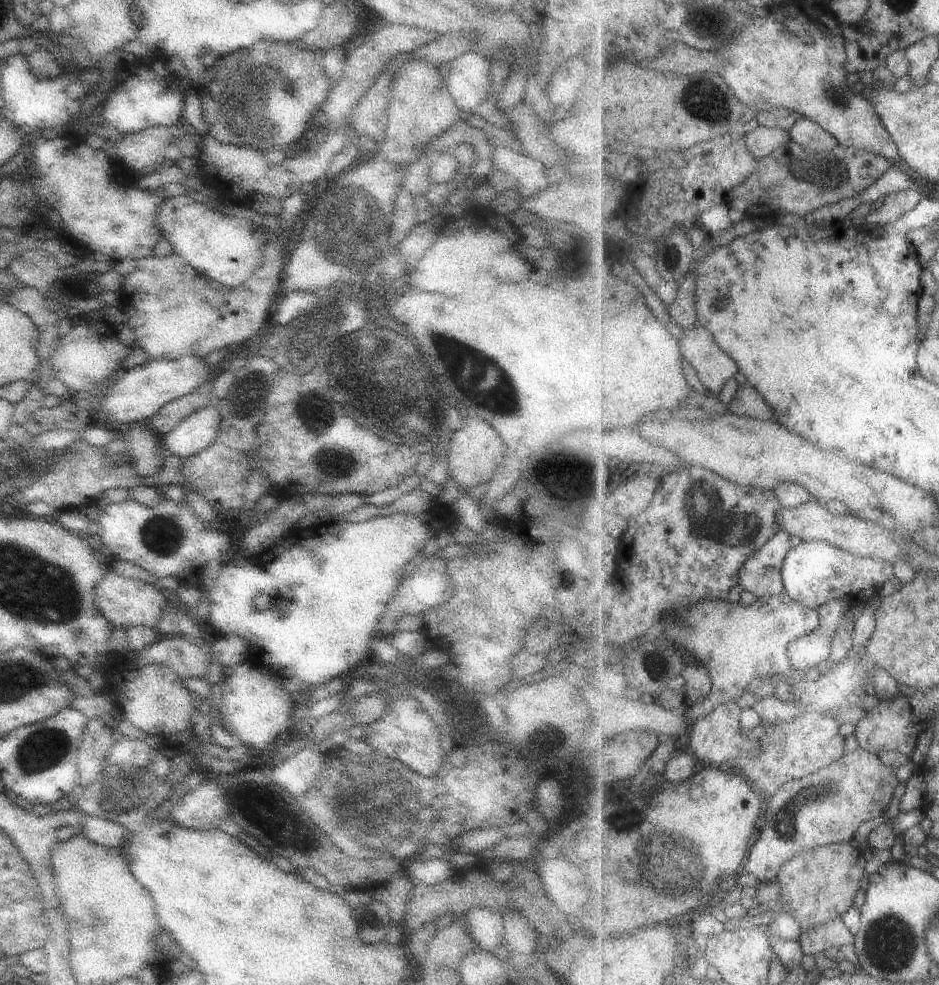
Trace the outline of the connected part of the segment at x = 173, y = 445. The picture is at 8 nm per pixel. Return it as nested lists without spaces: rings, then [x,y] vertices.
[[[215,403],[191,414],[164,438],[166,453],[180,458],[198,454],[217,441],[221,425],[221,412]]]

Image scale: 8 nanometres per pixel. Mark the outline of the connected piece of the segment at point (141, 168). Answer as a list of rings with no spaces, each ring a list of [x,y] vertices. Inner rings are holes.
[[[148,127],[139,133],[128,133],[116,142],[116,159],[144,174],[167,164],[164,150],[174,141],[169,127]]]

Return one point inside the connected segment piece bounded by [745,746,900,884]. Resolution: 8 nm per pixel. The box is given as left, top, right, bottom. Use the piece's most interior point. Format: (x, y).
(831, 806)

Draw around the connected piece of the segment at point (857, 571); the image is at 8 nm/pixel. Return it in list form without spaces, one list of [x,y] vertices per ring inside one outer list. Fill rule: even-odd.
[[[802,541],[786,557],[783,568],[785,592],[813,609],[833,600],[848,601],[852,608],[864,609],[879,596],[882,586],[892,580],[895,564],[878,557],[863,557],[828,541]]]

